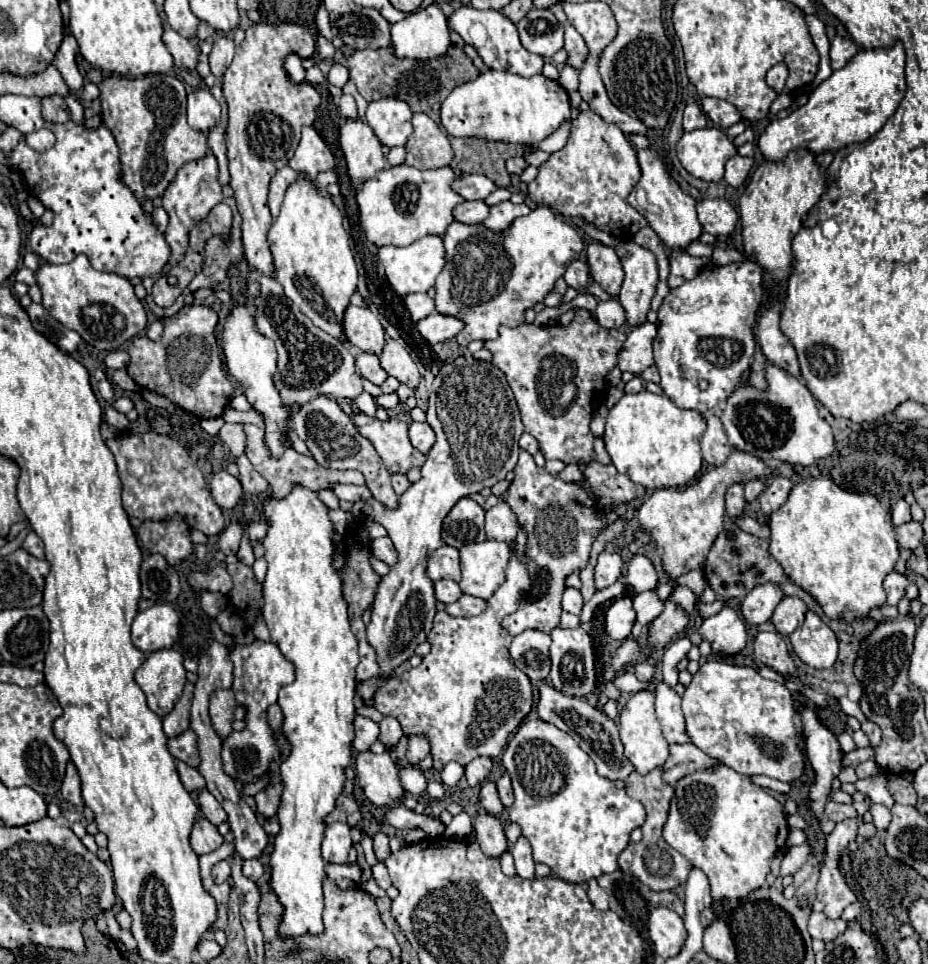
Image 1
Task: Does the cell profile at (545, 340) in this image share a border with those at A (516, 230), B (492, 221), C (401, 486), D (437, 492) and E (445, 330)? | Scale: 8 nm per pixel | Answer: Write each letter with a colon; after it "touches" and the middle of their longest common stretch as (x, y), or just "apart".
A: touches (506, 326)
B: apart
C: apart
D: touches (512, 392)
E: apart

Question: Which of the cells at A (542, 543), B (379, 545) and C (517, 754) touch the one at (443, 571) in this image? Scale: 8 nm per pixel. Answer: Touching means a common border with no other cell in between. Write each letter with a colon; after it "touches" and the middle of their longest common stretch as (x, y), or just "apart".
A: apart
B: apart
C: apart

